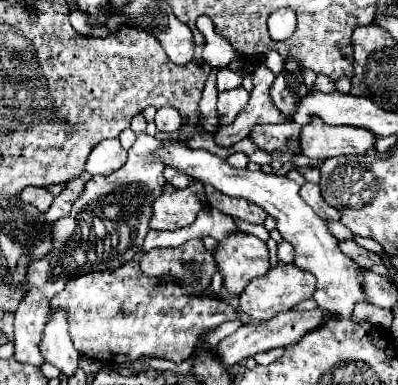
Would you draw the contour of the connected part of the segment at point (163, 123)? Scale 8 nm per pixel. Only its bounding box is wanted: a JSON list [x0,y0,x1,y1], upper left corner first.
[154,107,182,131]

